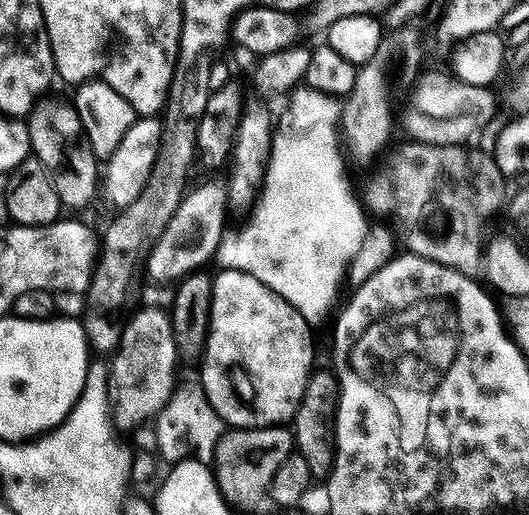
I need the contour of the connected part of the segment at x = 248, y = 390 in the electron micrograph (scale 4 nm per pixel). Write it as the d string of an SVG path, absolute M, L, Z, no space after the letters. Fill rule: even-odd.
M230 269L218 273L220 275L214 276L211 332L207 334L207 349L201 360L201 382L205 393L228 428L290 424L295 418L296 409L301 405L305 385L316 366L315 343L311 340L312 324L307 323L305 317L301 317L301 313L289 305L289 301L257 281L257 277Z

